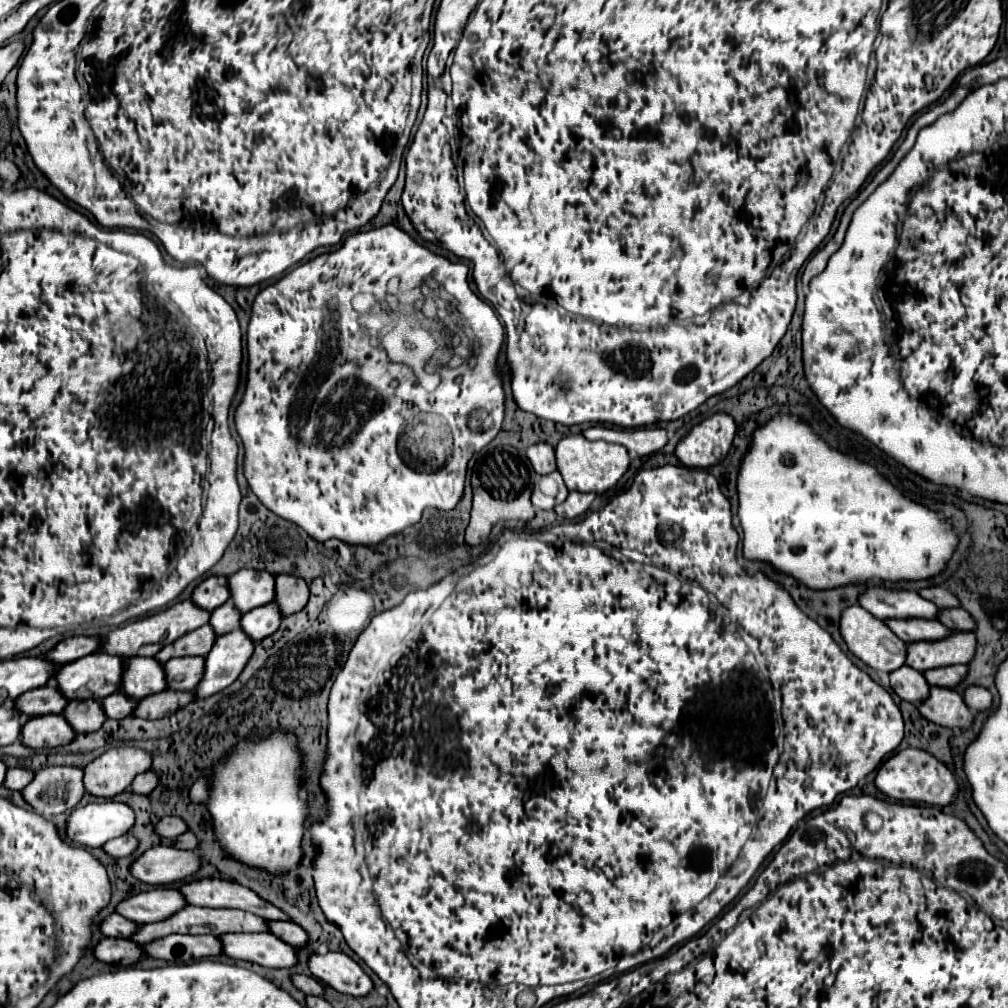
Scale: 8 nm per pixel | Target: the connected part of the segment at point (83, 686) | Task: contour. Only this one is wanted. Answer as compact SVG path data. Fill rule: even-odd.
M90 654L56 668L52 680L66 700L100 700L120 688L120 674L120 656Z

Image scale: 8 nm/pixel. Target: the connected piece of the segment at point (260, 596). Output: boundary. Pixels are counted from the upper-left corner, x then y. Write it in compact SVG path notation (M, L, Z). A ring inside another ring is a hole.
M240 570L228 578L230 600L240 612L270 604L274 600L274 576L258 570Z

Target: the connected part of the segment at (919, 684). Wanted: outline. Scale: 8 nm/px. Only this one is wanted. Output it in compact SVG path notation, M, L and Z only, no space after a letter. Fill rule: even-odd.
M902 666L894 672L890 672L890 684L900 698L904 698L912 704L922 702L928 696L928 688L930 688L926 678L922 676L922 672L914 672L914 668L910 668L910 666Z

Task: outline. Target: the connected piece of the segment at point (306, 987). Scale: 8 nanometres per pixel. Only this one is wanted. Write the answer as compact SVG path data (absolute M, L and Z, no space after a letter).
M294 974L294 976L292 976L292 984L294 984L298 990L302 990L304 994L314 994L314 996L320 996L320 994L322 994L320 982L316 982L316 980L310 978L310 976Z

